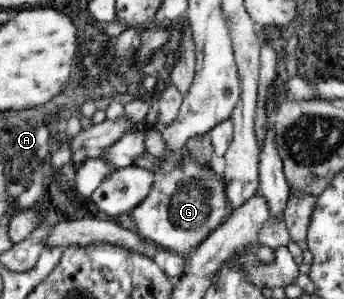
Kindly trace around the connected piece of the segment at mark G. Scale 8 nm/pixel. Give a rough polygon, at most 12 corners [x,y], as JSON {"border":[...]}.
{"border":[[184,160],[154,174],[135,231],[184,257],[226,220],[222,178]]}

